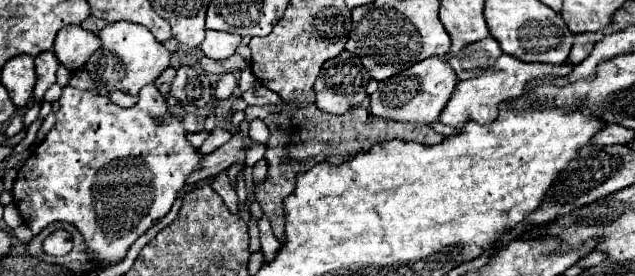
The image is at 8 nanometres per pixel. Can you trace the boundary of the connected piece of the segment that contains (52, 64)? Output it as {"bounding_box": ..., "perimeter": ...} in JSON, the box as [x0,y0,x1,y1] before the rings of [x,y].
{"bounding_box":[34,51,58,103],"perimeter":[[[52,51],[40,53],[40,57],[36,57],[36,75],[38,75],[38,81],[34,87],[34,101],[36,103],[42,103],[48,87],[56,83],[56,71],[58,71],[58,61]]]}

